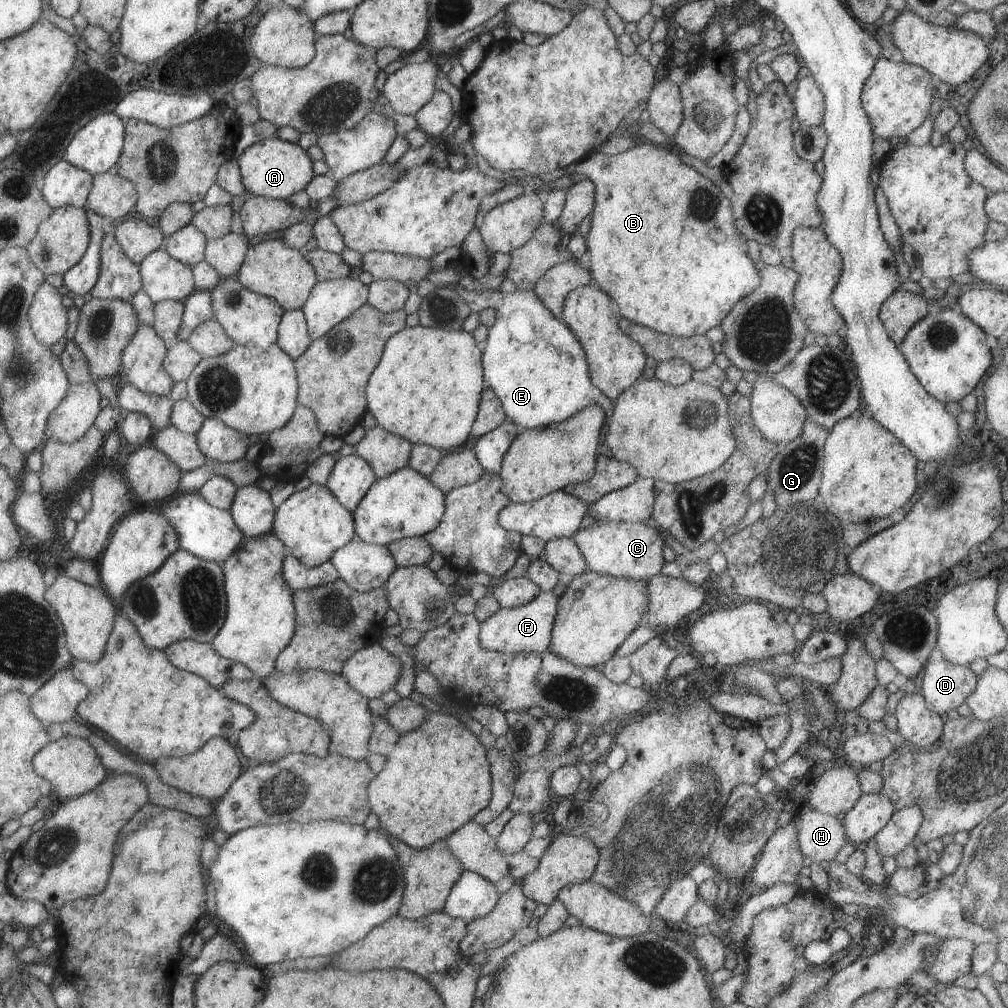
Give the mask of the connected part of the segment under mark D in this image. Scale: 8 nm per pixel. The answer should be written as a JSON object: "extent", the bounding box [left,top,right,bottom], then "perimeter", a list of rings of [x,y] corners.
{"extent":[919,659,977,715],"perimeter":[[[944,659],[927,661],[919,694],[930,712],[952,715],[973,693],[977,678],[968,666],[950,664]]]}

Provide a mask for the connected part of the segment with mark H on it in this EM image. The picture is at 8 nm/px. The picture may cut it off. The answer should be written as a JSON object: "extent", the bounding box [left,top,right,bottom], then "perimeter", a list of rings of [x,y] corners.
{"extent":[795,810,846,863],"perimeter":[[[809,810],[795,818],[799,851],[813,863],[833,861],[846,844],[845,828],[829,814]]]}

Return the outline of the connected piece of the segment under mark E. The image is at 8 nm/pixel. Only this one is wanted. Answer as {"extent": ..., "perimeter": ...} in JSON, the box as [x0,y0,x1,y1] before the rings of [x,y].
{"extent":[477,289,613,430],"perimeter":[[[497,289],[481,293],[483,294],[477,296],[481,304],[495,310],[495,322],[488,329],[484,343],[480,345],[484,387],[493,390],[493,394],[499,398],[508,421],[522,430],[539,427],[547,429],[553,423],[573,416],[589,404],[601,406],[607,416],[612,414],[613,402],[606,398],[597,386],[593,386],[589,378],[589,364],[575,334],[539,302],[533,290],[503,294]]]}

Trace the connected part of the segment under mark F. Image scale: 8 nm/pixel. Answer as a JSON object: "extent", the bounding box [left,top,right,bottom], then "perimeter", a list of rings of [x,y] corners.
{"extent":[479,590,557,655],"perimeter":[[[540,590],[531,602],[519,607],[501,607],[481,622],[479,645],[485,650],[509,655],[546,652],[550,646],[550,633],[556,612],[557,597],[554,597],[552,592]]]}

